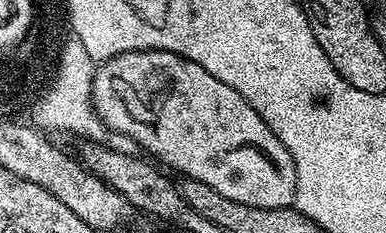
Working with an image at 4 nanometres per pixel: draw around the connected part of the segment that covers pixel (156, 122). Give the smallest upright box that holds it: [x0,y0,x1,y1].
[91,51,297,209]

